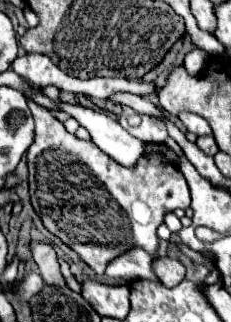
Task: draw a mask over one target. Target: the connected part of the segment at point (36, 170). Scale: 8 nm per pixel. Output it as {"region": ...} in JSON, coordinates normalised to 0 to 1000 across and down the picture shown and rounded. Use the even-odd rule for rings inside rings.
{"region":[[[130,320],[139,363],[156,376],[156,425],[121,469],[121,525],[130,525],[130,612],[147,655],[173,668],[190,705],[268,742],[303,773],[320,773],[346,804],[407,835],[416,854],[442,854],[459,823],[554,780],[563,767],[615,767],[632,786],[675,792],[684,730],[675,711],[701,699],[710,668],[753,649],[823,643],[823,593],[797,543],[771,531],[762,506],[719,506],[693,481],[623,475],[580,519],[519,519],[450,469],[433,469],[398,438],[355,438],[329,419],[294,413],[277,388],[225,363],[190,332]]]}

